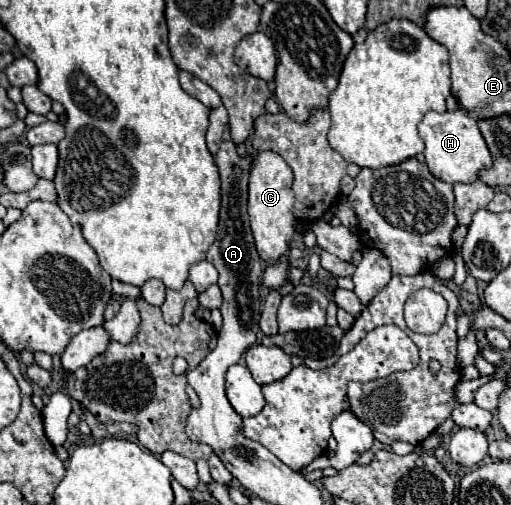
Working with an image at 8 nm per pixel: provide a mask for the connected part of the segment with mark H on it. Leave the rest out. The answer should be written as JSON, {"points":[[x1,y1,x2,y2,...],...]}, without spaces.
{"points":[[446,111,446,113,426,113,418,125,420,137,426,143,424,155,430,167,430,173,446,183,470,183,478,177,480,169,492,167,492,155,486,147,486,141,478,129,476,119,472,119,466,111]]}

